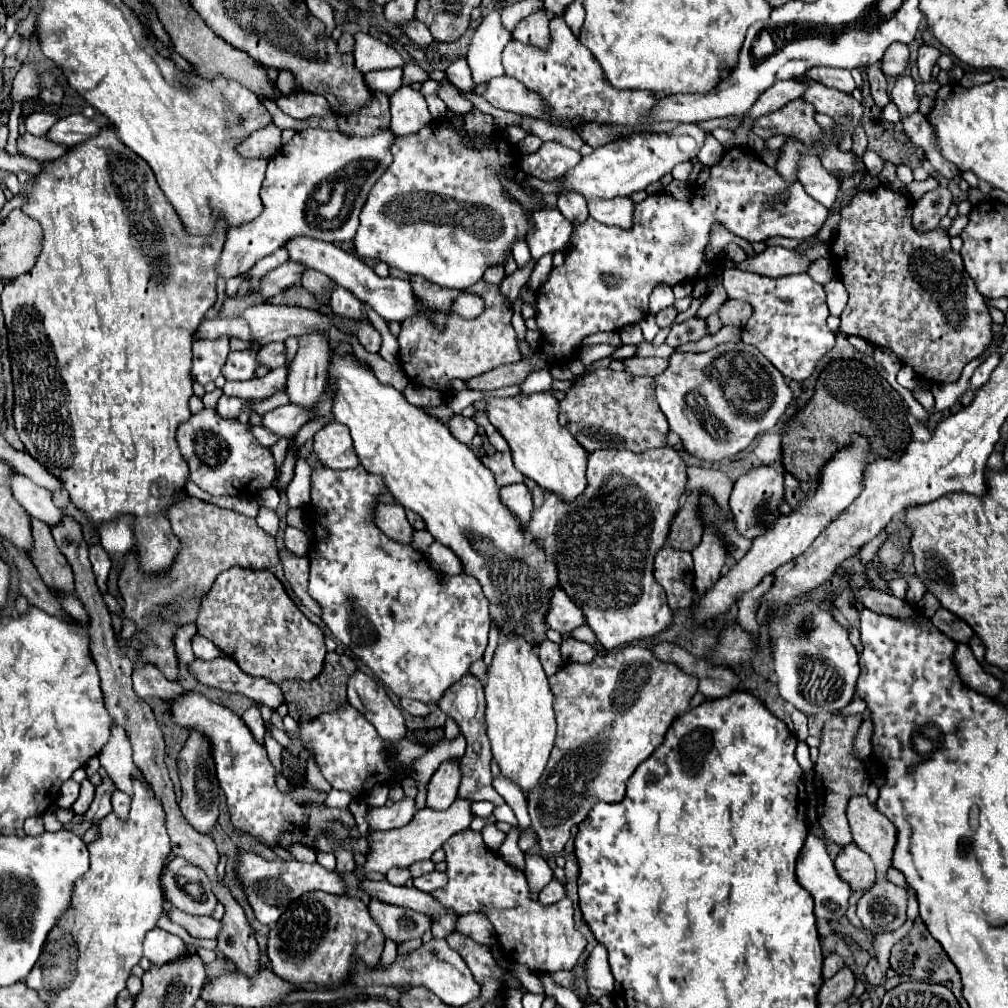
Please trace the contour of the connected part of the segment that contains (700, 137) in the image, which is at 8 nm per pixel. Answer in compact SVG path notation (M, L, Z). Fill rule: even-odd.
M680 124L678 128L674 128L672 132L666 134L658 134L658 132L650 132L650 130L642 130L642 132L634 132L626 138L618 138L616 142L604 144L600 148L596 148L590 156L584 156L576 168L568 170L560 180L560 194L568 194L568 192L578 192L582 194L586 200L610 200L616 196L630 196L638 190L646 190L648 184L658 182L662 176L670 174L672 168L680 162L692 160L702 142L704 142L706 132L700 130L694 124Z

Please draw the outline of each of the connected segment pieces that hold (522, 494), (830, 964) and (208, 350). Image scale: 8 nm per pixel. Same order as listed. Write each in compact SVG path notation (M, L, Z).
M512 484L506 488L500 488L500 500L518 518L518 522L522 526L526 526L530 522L532 494L524 484Z
M828 954L826 958L824 958L824 968L822 968L822 974L824 974L824 978L832 978L838 970L842 970L846 966L846 962L844 962L844 958L842 956L838 956L838 954Z
M228 338L216 340L196 340L194 342L194 364L192 364L192 378L198 384L214 382L220 376L220 370L226 362L230 348Z

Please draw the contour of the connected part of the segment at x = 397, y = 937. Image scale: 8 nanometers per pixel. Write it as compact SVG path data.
M372 898L368 904L370 916L378 922L386 938L392 938L396 944L406 942L410 938L420 938L428 928L430 920L424 914L414 910L406 910L394 904L386 904L378 898Z

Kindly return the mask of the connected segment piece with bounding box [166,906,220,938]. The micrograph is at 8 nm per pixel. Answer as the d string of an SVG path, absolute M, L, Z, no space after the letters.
M166 906L166 916L174 924L186 928L188 934L194 938L216 938L220 932L220 922L210 916L192 916L174 906Z

